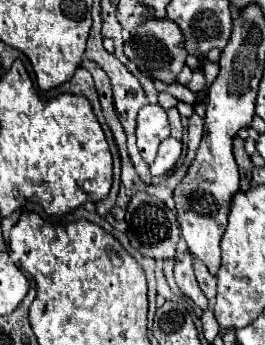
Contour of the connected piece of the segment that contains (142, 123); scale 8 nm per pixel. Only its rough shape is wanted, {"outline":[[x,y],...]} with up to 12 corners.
{"outline":[[140,108],[136,140],[140,156],[152,164],[158,146],[170,136],[166,110]]}

